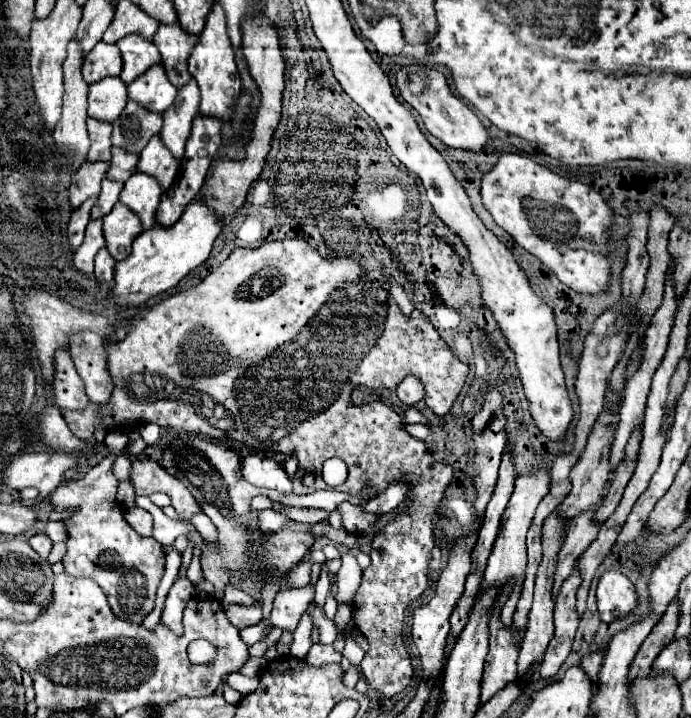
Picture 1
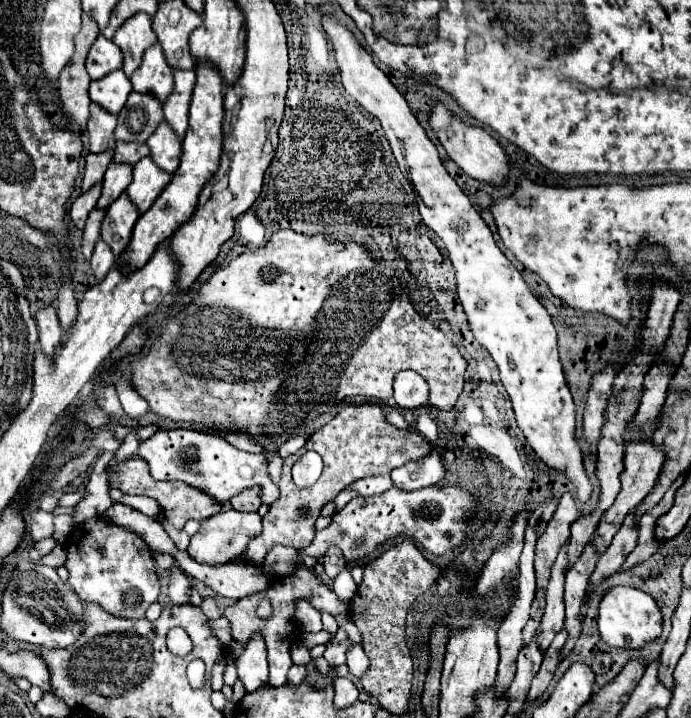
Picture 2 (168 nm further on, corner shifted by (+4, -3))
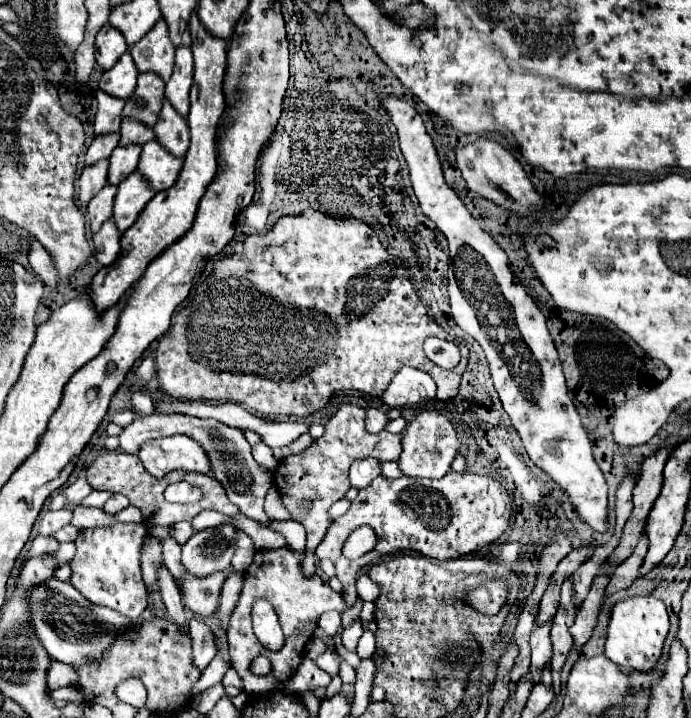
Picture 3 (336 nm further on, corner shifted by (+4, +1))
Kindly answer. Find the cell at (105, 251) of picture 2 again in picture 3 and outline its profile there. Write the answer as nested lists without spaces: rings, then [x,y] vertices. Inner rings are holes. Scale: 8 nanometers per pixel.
[[[107,219],[103,223],[103,227],[93,235],[93,243],[95,243],[95,249],[97,249],[95,257],[101,265],[113,263],[113,259],[119,255],[119,249],[121,249],[119,241],[121,241],[121,233],[119,233],[115,221]]]

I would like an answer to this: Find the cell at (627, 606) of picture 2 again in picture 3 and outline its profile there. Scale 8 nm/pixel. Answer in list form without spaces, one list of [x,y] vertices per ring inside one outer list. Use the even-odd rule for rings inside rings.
[[[629,597],[613,607],[607,631],[605,655],[613,663],[629,671],[641,671],[641,673],[653,671],[663,653],[667,633],[669,633],[669,615],[663,601],[655,597]]]

